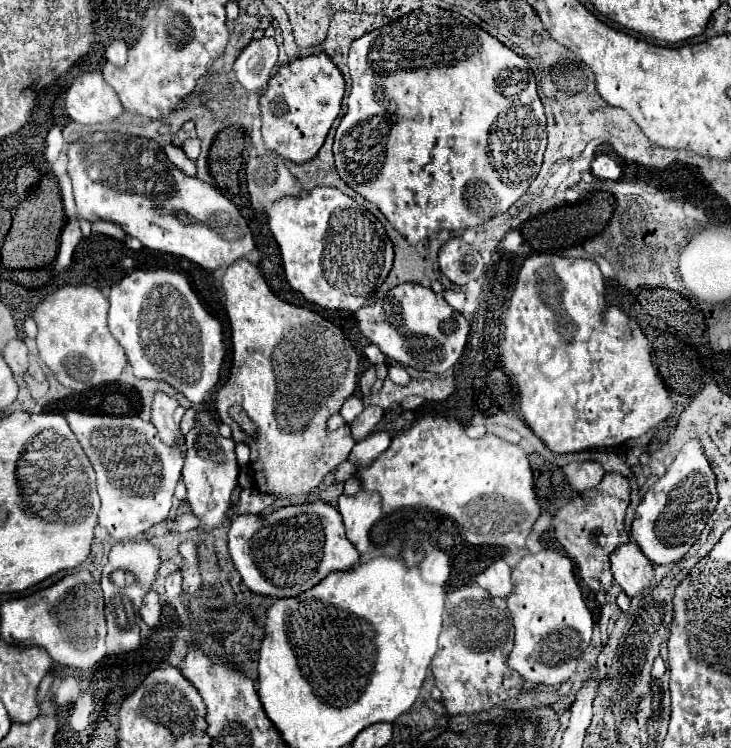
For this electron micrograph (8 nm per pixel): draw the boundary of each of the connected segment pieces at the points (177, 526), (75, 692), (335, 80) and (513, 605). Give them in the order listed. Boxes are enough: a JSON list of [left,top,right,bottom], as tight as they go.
[[168,514,196,532],[56,676,80,706],[260,52,346,164],[506,550,594,686]]

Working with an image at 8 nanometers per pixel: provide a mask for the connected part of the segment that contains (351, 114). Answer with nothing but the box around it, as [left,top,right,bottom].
[334,6,546,244]

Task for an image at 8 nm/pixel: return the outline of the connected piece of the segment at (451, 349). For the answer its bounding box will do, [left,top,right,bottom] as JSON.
[356,282,470,372]

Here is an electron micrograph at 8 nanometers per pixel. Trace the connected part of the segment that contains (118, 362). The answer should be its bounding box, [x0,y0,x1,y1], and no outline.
[34,284,126,392]

